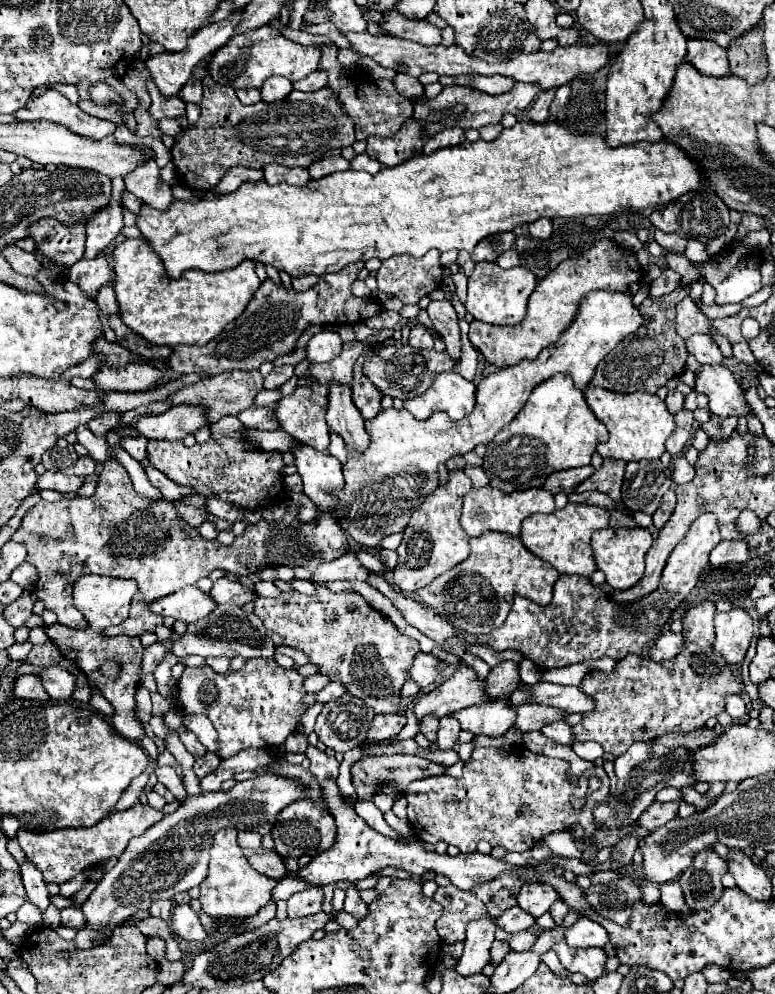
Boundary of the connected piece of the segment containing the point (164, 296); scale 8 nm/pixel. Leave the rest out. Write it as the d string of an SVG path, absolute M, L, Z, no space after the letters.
M145 238L123 240L113 252L113 260L121 318L133 332L153 344L205 346L245 312L245 306L261 286L253 260L243 260L239 266L223 272L188 270L179 280L171 280L165 274L161 258Z

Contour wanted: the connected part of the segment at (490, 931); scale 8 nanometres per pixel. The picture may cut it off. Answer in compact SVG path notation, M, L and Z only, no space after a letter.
M477 920L469 924L467 938L465 938L465 950L461 958L457 960L457 966L453 970L461 976L473 976L483 970L489 962L489 948L495 940L495 920Z

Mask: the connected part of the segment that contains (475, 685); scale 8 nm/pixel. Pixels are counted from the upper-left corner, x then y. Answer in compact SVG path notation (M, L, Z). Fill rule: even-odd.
M461 666L453 678L441 684L437 690L421 696L417 706L413 708L417 722L423 722L425 716L445 716L455 710L487 702L489 698L483 694L483 680L477 678L475 670L469 666Z

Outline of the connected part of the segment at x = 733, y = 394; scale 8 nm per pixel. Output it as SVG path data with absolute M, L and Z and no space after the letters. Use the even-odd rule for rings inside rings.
M701 366L695 372L695 390L709 398L709 410L719 416L745 416L751 412L743 398L743 390L733 374L717 366Z

